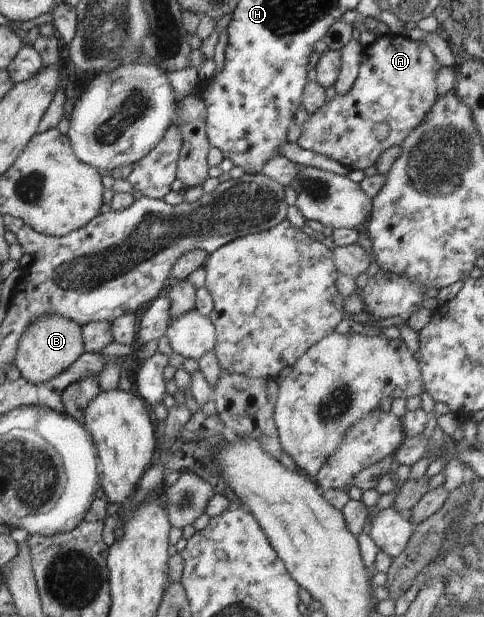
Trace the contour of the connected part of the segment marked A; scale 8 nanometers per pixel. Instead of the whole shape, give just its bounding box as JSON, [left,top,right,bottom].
[297,33,442,171]

